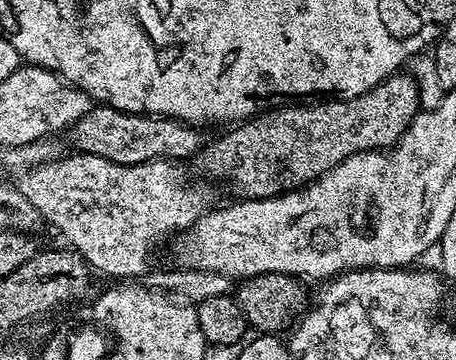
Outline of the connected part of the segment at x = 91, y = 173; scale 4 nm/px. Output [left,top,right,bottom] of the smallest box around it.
[26,153,207,280]

